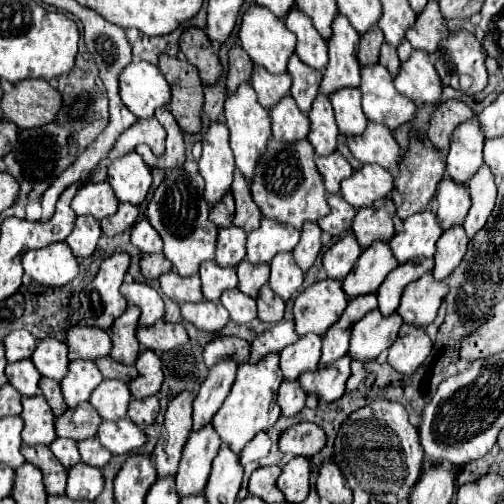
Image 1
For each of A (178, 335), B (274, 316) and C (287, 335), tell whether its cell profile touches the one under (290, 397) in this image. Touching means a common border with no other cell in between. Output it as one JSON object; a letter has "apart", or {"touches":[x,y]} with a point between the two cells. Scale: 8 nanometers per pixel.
{"A":"apart","B":"apart","C":"apart"}

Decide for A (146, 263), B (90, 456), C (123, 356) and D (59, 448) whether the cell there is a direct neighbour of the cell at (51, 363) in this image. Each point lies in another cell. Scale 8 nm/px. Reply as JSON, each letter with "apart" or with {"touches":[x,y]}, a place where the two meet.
{"A":"apart","B":"apart","C":"apart","D":"apart"}

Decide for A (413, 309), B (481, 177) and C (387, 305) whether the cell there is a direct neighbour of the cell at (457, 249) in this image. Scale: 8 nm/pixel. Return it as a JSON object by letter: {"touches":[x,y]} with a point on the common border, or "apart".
{"A":{"touches":[435,278]},"B":{"touches":[465,232]},"C":{"touches":[433,265]}}

